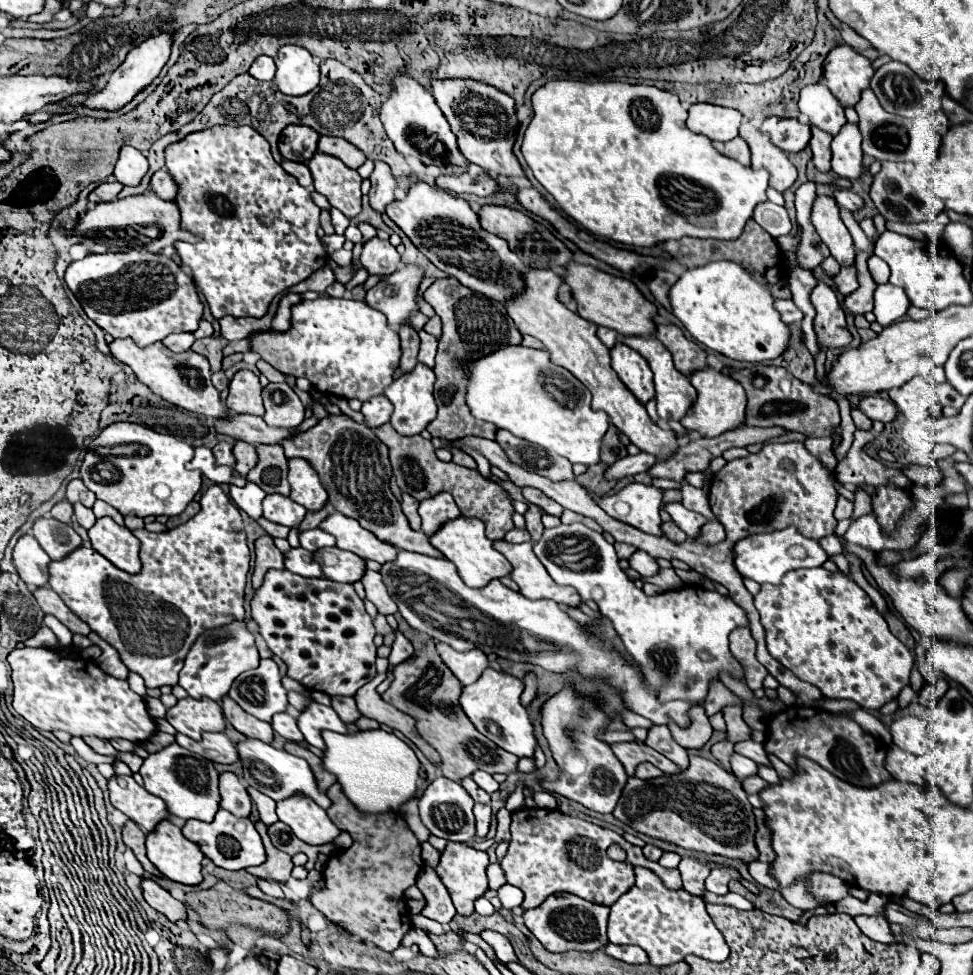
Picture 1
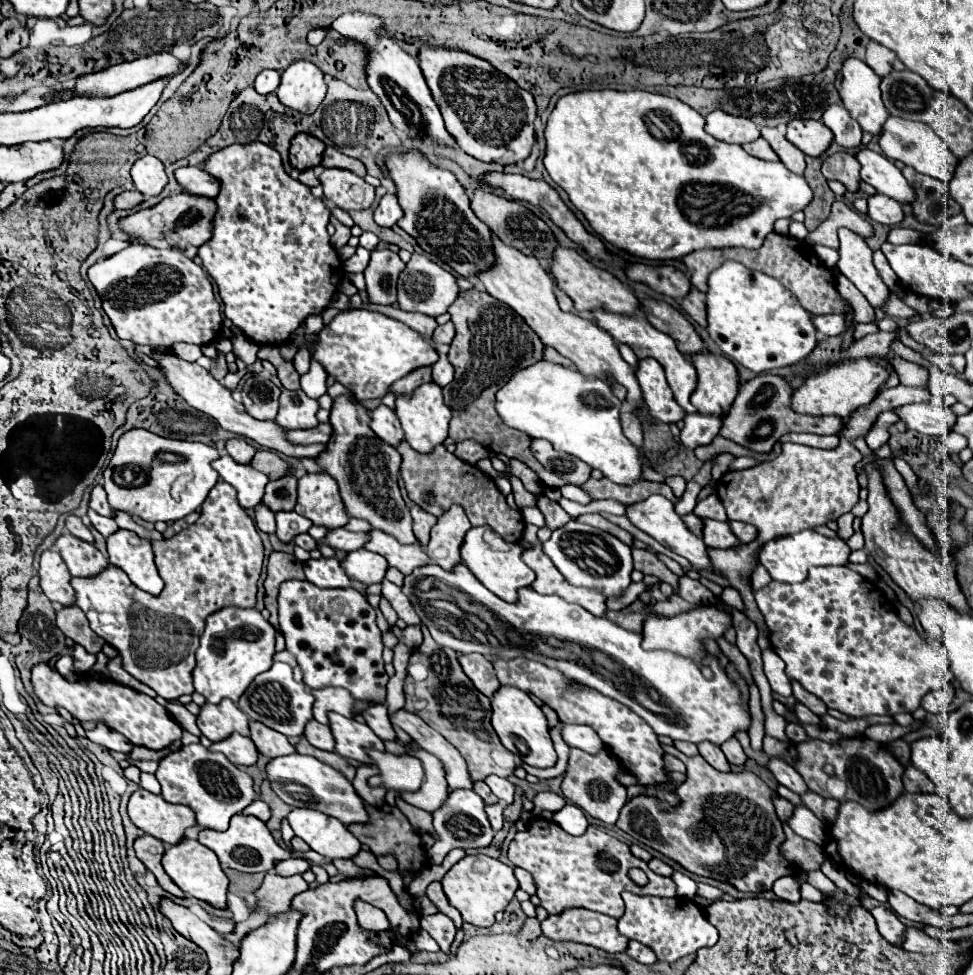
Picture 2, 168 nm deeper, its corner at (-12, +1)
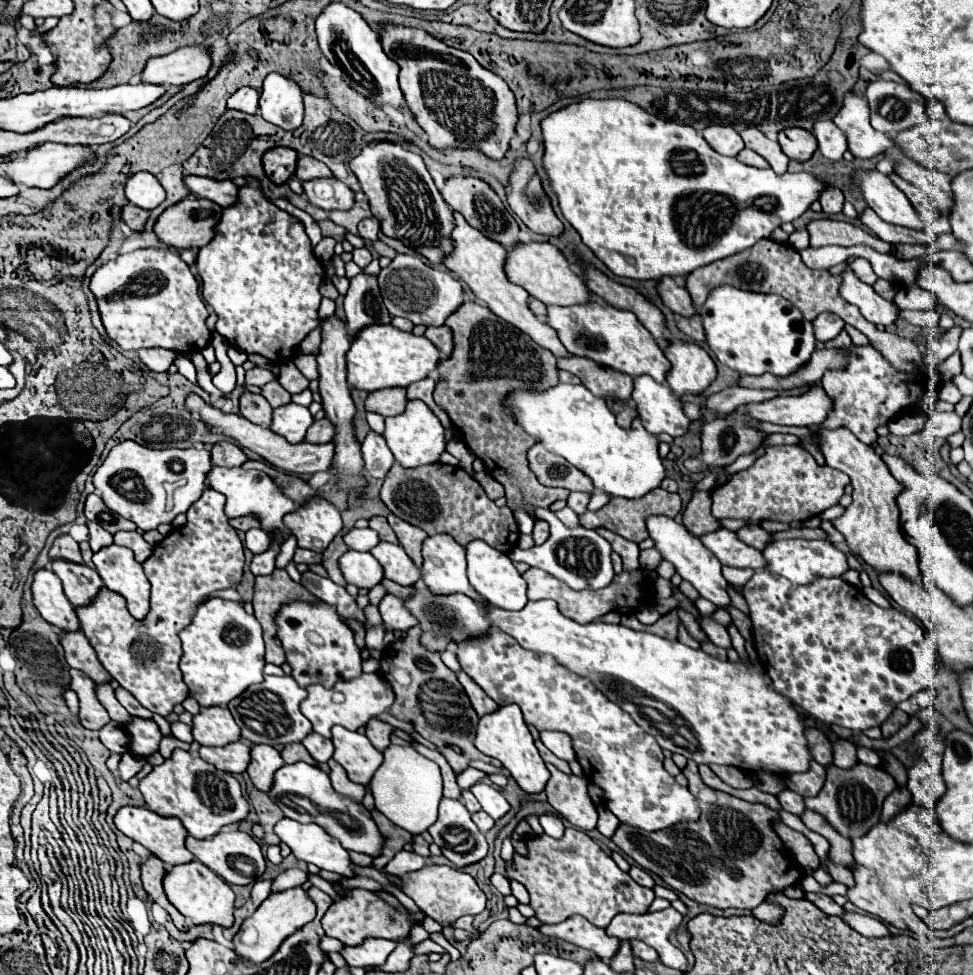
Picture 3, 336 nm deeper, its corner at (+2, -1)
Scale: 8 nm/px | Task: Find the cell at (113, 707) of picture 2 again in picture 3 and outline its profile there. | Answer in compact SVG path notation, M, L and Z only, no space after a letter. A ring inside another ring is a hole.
M132 719L130 725L126 725L132 743L130 743L130 751L138 757L148 757L154 751L158 751L158 743L162 739L160 729L154 721L146 721L146 719Z

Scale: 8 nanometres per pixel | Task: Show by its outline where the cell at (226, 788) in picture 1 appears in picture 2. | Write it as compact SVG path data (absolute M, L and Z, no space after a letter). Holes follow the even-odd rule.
M254 799L242 813L244 815L254 815L254 817L258 817L262 821L268 821L270 819L270 807L264 801L260 801L260 799Z

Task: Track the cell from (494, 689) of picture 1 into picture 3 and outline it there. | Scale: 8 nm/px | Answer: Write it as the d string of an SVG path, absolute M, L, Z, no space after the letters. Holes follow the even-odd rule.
M508 705L508 707L500 707L496 713L490 713L486 717L480 719L478 723L478 731L476 731L476 739L474 745L488 757L498 759L514 777L514 781L528 793L528 795L536 795L540 791L544 791L550 773L534 745L534 739L522 719L522 711L518 709L518 705Z

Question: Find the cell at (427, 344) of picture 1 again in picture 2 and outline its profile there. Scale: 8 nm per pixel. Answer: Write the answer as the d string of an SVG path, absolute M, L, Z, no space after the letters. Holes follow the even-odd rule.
M438 353L438 355L440 355L438 361L432 365L432 379L434 383L440 383L444 387L454 379L454 367L444 353Z

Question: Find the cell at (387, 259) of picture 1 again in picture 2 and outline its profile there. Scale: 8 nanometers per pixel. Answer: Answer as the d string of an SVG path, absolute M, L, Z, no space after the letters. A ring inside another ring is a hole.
M390 249L372 251L370 263L364 269L368 295L372 303L392 305L396 303L396 281L406 263L398 257L398 253Z

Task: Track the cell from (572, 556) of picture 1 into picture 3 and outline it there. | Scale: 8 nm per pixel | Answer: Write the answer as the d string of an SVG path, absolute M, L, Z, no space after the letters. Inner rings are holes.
M538 509L536 513L538 519L544 519L550 523L550 537L544 545L540 547L532 547L532 549L518 549L514 547L508 557L512 561L524 561L530 567L538 567L550 575L554 575L556 579L564 581L568 587L572 589L604 589L610 585L612 577L614 577L614 569L612 569L612 561L610 561L610 543L600 537L596 531L592 529L584 529L584 527L566 527L552 511L548 509Z

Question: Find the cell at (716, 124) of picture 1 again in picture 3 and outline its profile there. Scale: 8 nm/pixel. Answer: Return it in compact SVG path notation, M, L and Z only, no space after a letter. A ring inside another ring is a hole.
M710 125L702 131L702 135L714 151L726 157L736 157L744 149L742 137L730 125Z

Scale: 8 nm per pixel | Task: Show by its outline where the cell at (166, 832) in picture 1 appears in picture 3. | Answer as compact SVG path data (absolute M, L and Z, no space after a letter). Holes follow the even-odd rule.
M192 861L186 865L172 867L170 873L164 877L164 893L168 901L192 923L192 925L220 925L220 927L232 927L234 923L234 891L230 885L214 875L206 865L200 861Z

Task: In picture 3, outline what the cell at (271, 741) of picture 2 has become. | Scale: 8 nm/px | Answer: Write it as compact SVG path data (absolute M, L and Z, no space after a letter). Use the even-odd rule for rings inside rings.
M252 745L252 761L248 767L248 775L254 787L262 793L268 793L274 783L274 773L284 767L280 753L270 745Z

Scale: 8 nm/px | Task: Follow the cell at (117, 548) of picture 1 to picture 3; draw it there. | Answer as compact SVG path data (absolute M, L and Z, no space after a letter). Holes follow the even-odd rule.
M120 545L100 549L92 557L104 587L122 595L130 615L138 621L146 619L150 605L150 583L146 581L142 565L134 559L134 553Z

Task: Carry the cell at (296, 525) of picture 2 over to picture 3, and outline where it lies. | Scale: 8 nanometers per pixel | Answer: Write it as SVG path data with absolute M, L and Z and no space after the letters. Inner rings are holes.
M274 537L272 545L270 545L270 549L266 553L254 555L254 559L250 563L250 571L252 571L254 577L258 577L258 575L270 575L274 571L274 561L276 561L276 555L280 551L280 543L282 541L278 541L278 537Z

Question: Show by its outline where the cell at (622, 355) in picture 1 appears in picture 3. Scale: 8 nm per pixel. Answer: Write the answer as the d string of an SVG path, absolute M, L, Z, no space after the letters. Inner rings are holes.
M634 377L632 401L638 407L638 417L648 433L668 433L670 437L688 433L690 419L684 413L682 399L674 395L668 385L656 383L652 377Z

